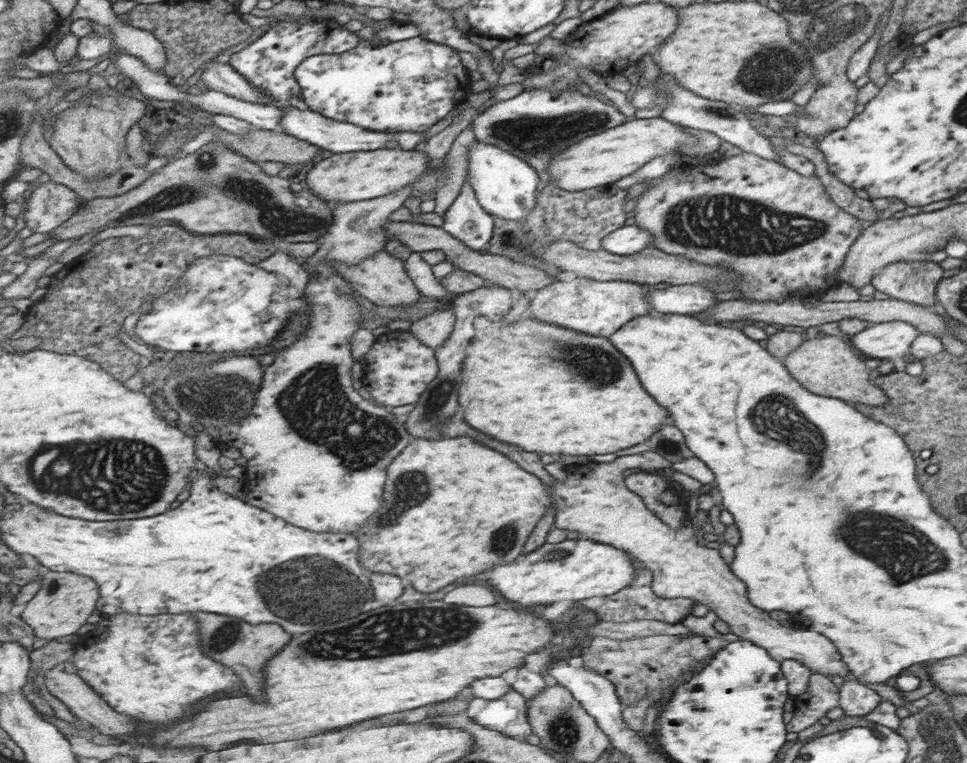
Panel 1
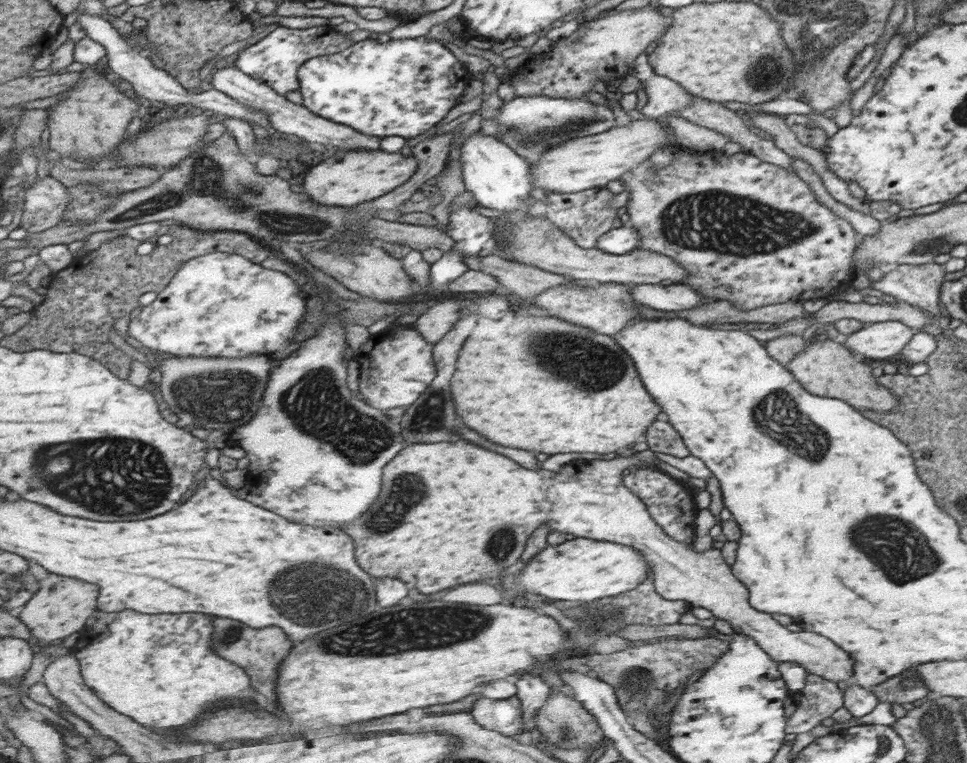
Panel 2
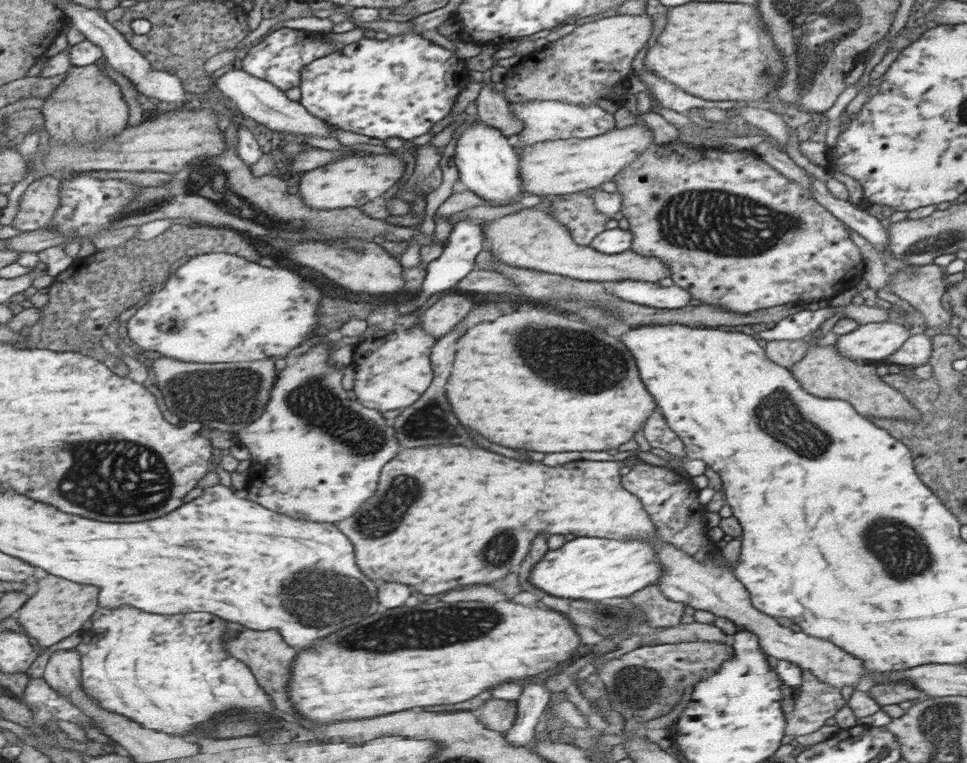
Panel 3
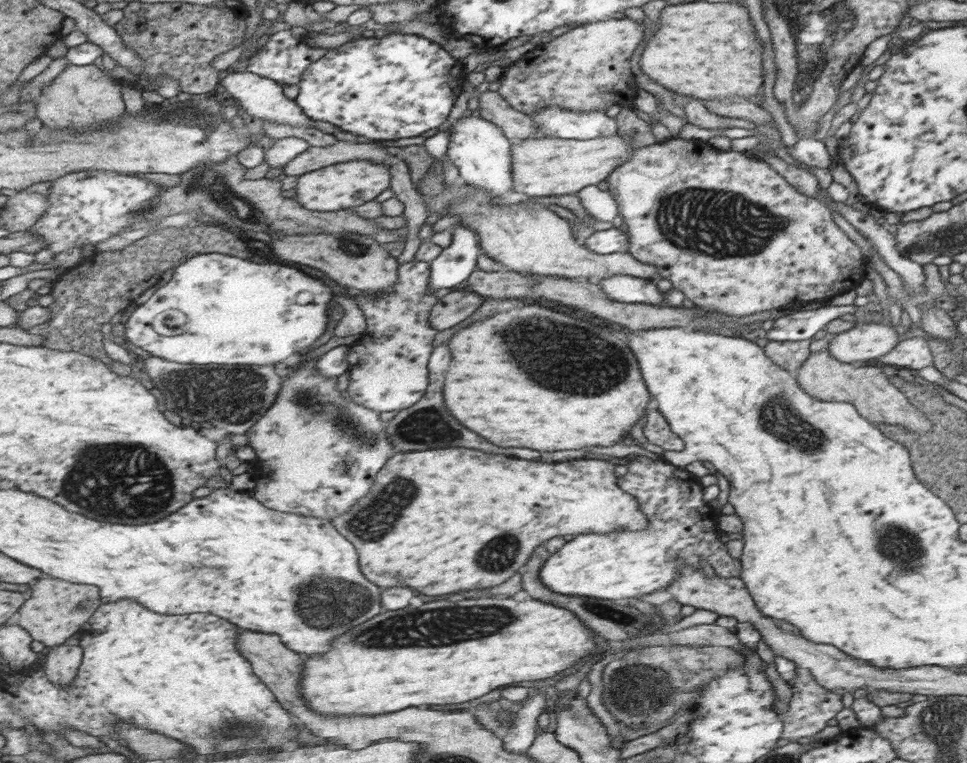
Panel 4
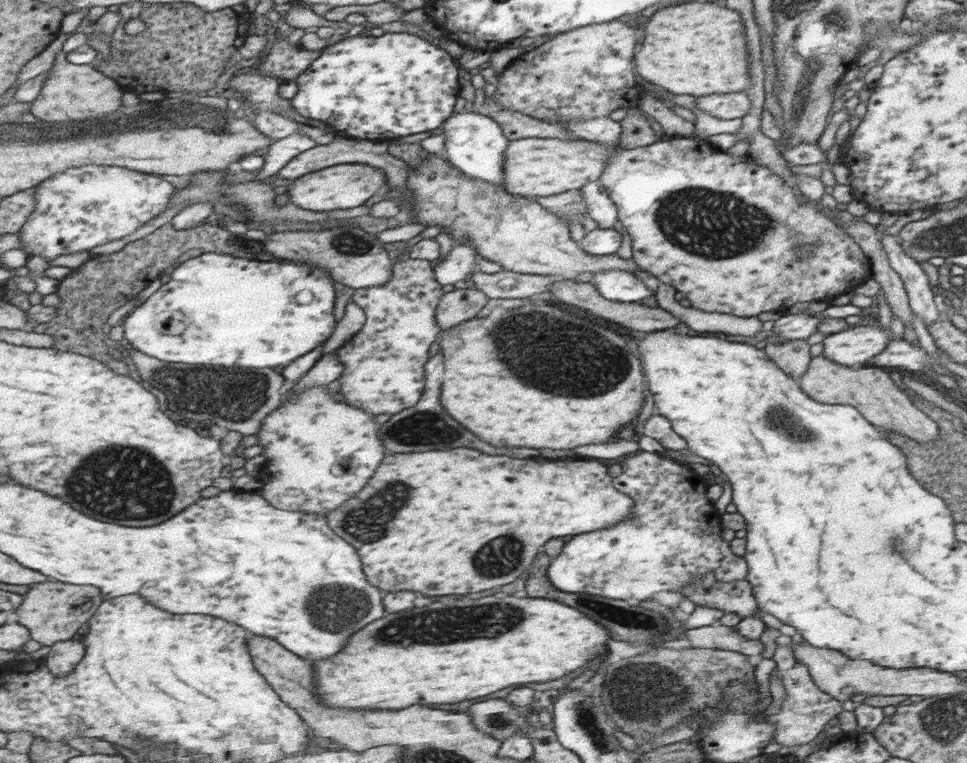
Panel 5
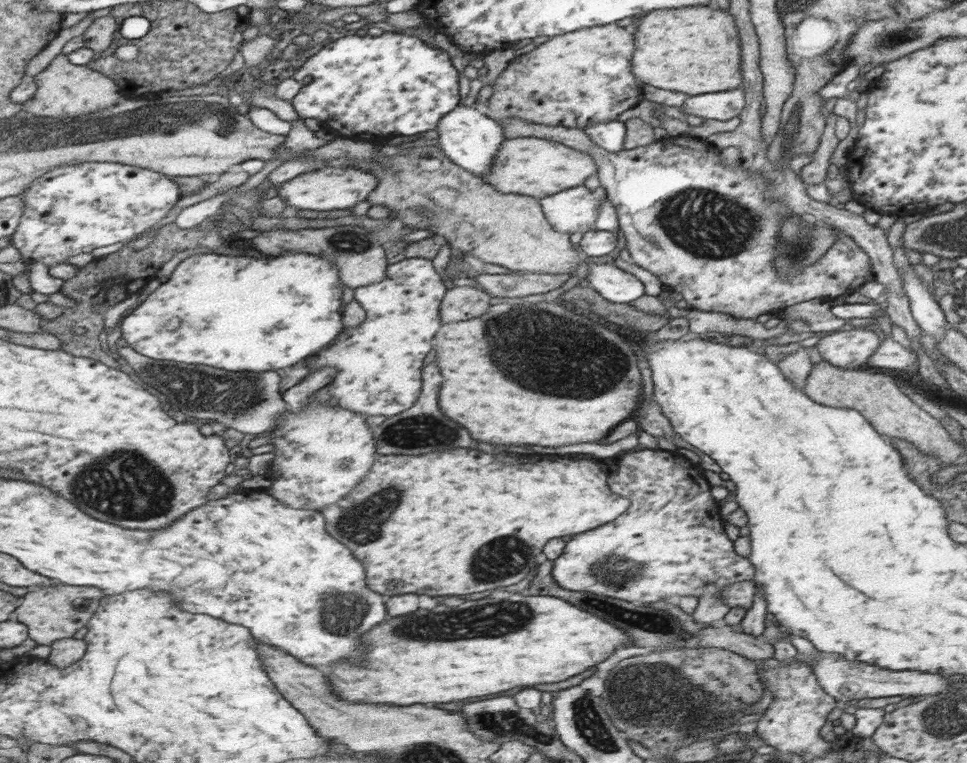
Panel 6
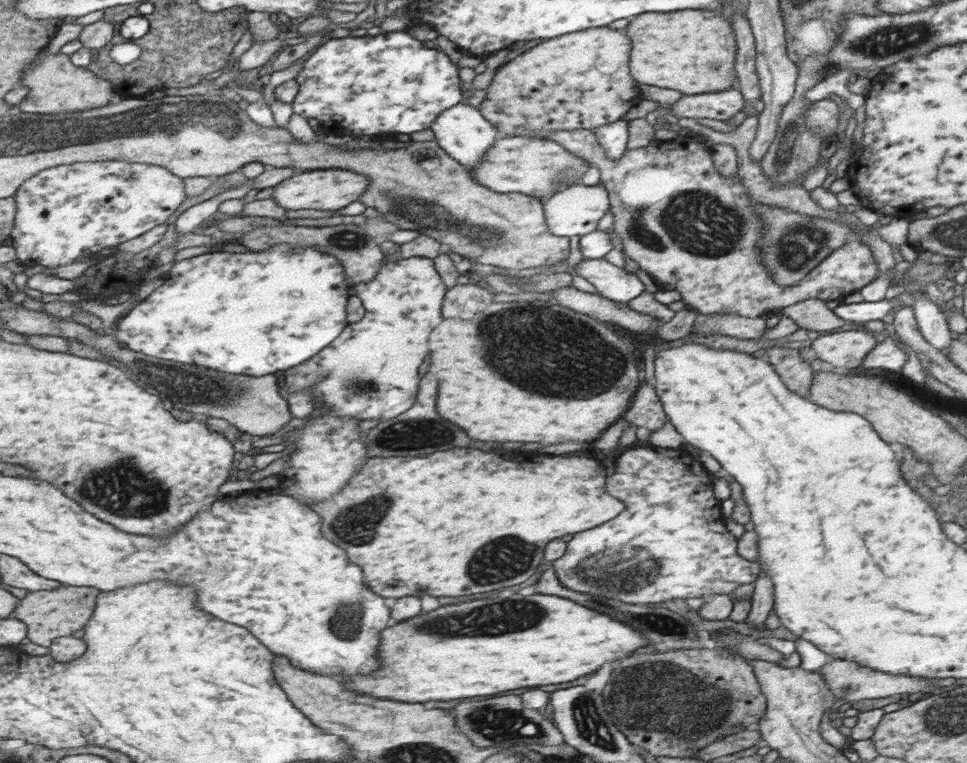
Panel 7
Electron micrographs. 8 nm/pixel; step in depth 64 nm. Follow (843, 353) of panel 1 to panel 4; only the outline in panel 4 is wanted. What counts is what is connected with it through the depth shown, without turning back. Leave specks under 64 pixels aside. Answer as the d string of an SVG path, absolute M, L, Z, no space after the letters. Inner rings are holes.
M826 349L810 352L805 362L797 370L797 381L801 389L809 397L816 400L841 400L853 404L856 412L865 420L883 425L895 425L903 427L912 434L913 438L921 440L921 437L928 436L931 431L931 422L913 408L905 396L887 380L887 376L881 371L881 366L869 366L867 364L845 364L827 354Z

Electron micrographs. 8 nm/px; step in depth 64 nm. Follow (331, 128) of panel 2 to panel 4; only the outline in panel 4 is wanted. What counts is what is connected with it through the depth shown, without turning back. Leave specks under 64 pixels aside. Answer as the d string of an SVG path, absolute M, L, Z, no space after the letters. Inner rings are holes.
M237 70L231 74L227 74L222 79L221 84L226 90L225 97L227 99L236 99L240 110L245 110L249 116L257 117L263 121L275 121L284 125L296 126L299 128L313 128L314 119L307 116L303 112L303 108L296 101L287 98L283 94L283 86L278 84L276 80L259 76L253 71Z

